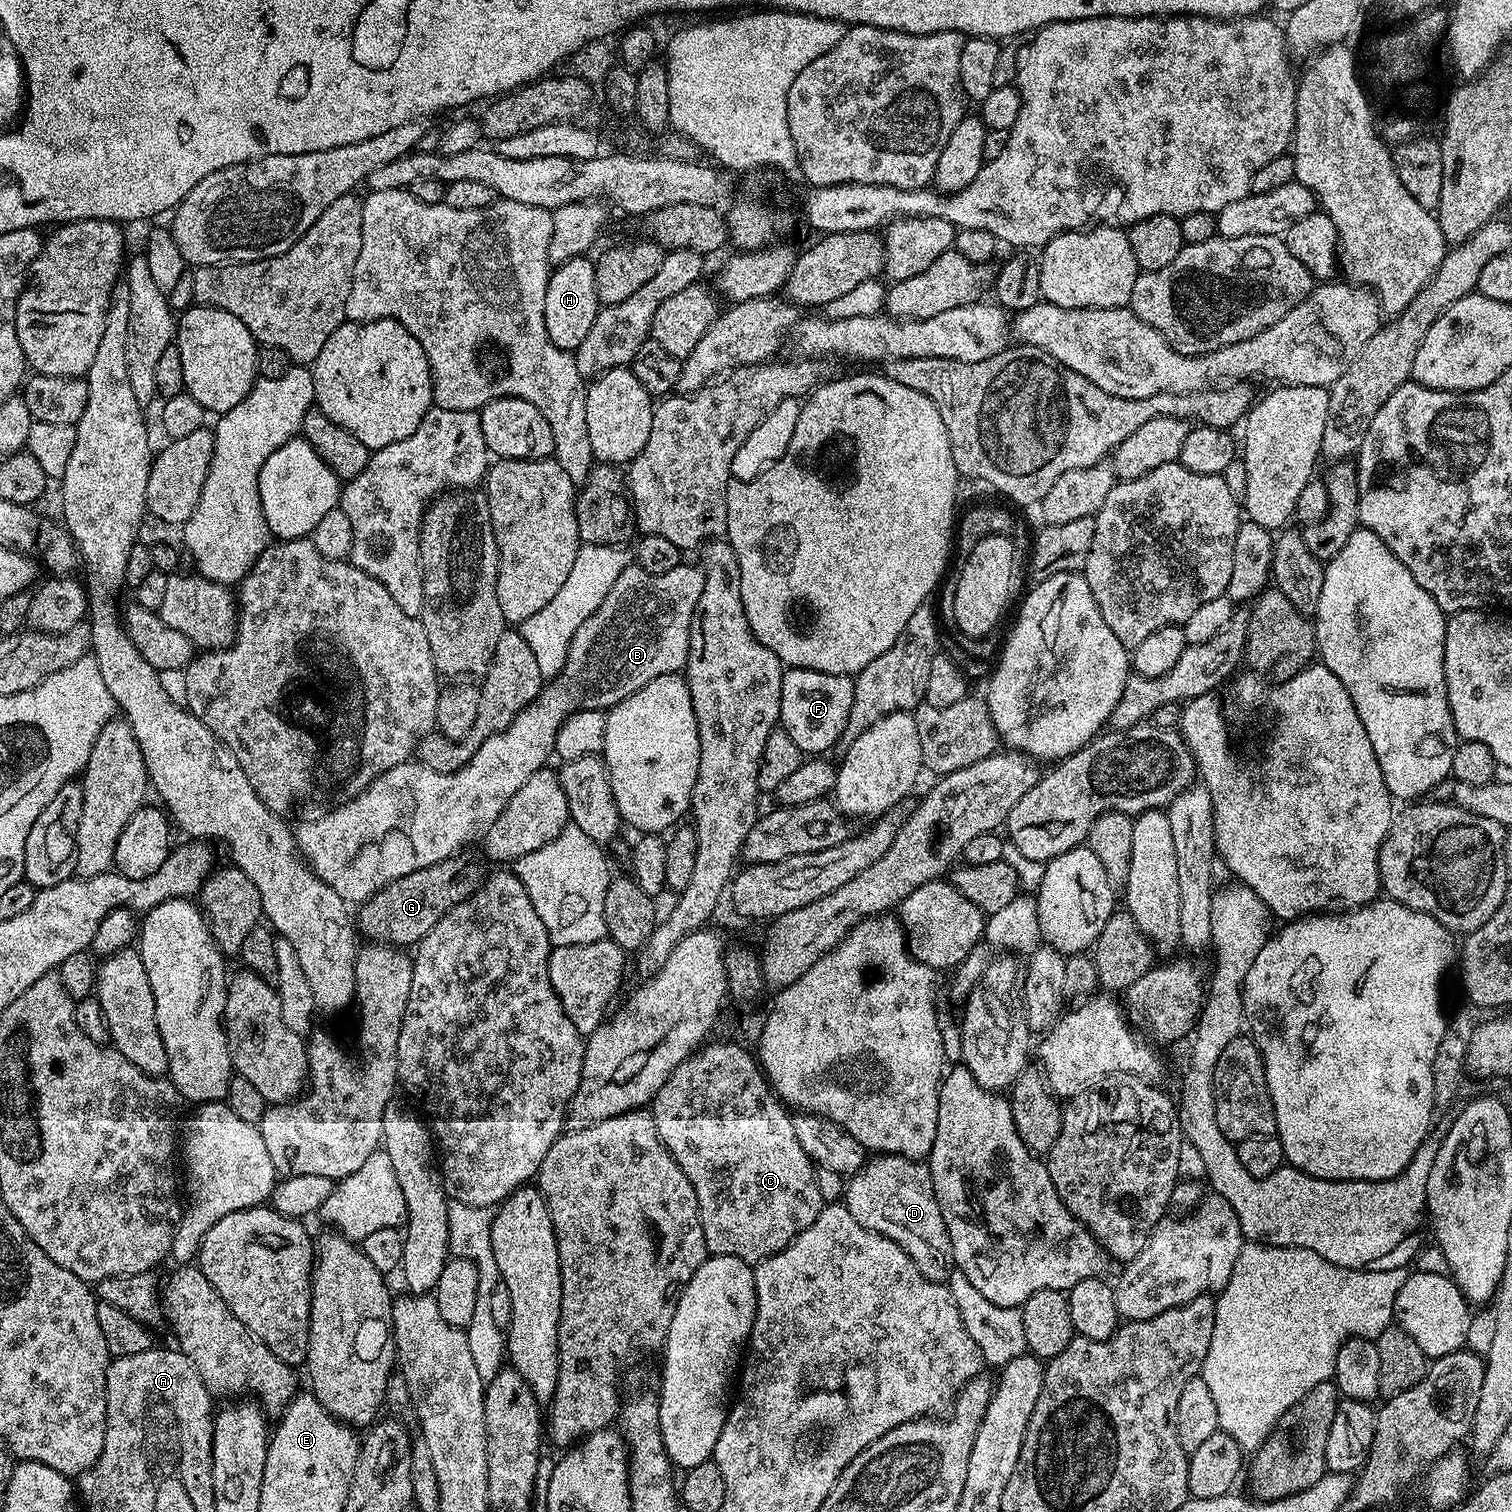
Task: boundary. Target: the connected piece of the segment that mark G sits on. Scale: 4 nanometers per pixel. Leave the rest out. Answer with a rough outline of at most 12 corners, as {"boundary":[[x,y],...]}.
{"boundary":[[464,854],[359,905],[365,941],[415,946],[486,879]]}

